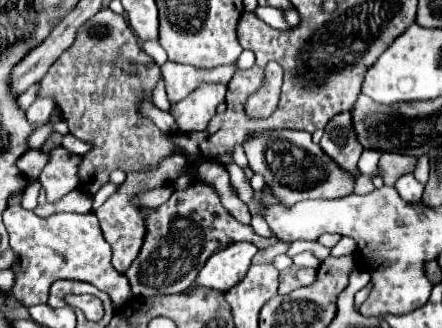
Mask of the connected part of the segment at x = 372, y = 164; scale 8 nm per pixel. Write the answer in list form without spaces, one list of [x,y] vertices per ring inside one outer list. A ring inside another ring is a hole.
[[[365,149],[363,155],[361,155],[361,159],[359,159],[359,171],[361,171],[363,175],[373,175],[375,169],[377,169],[379,157],[381,157],[381,151]]]

